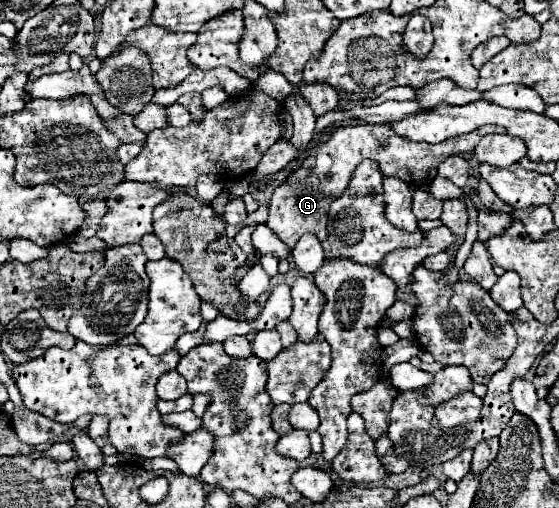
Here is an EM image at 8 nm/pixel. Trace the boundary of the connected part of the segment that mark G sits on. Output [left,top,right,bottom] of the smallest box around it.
[264,123,506,249]

